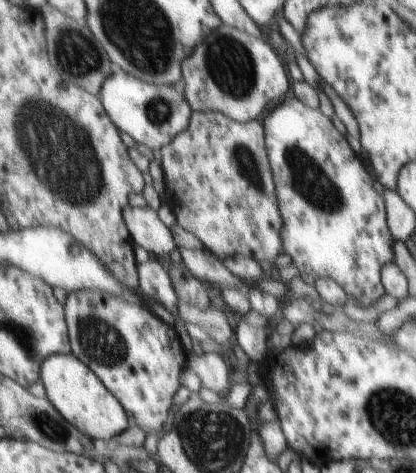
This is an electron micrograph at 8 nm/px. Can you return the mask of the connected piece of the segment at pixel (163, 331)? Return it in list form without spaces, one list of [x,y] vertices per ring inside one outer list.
[[[90,290],[70,292],[64,312],[73,346],[71,353],[122,398],[131,426],[139,426],[150,435],[160,432],[172,398],[180,388],[180,372],[184,368],[184,352],[176,332],[152,316],[145,306]]]

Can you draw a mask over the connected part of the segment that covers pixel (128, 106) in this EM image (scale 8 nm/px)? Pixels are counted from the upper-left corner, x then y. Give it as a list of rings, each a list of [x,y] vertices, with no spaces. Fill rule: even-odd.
[[[116,69],[104,82],[99,98],[118,130],[126,132],[136,143],[146,144],[151,150],[164,148],[188,129],[194,111],[185,93],[174,85],[149,83],[120,69]]]

